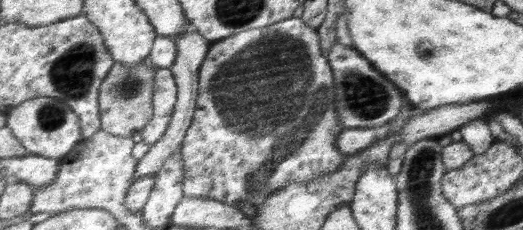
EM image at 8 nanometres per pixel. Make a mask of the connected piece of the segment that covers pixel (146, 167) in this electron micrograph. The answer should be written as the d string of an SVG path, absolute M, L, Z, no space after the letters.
M181 31L181 35L173 38L173 42L175 42L175 46L177 46L177 55L170 69L173 72L174 81L178 87L178 102L175 103L174 114L171 115L171 123L170 126L165 129L165 135L161 135L161 139L150 146L147 154L145 154L143 158L138 159L138 171L136 171L134 179L132 179L132 185L134 181L141 179L141 177L147 177L147 175L154 176L157 174L157 171L161 169L161 165L165 163L165 159L180 147L185 132L192 122L198 91L199 67L201 67L207 55L207 51L209 51L211 42L201 36L199 32L193 31L185 31L185 33Z

